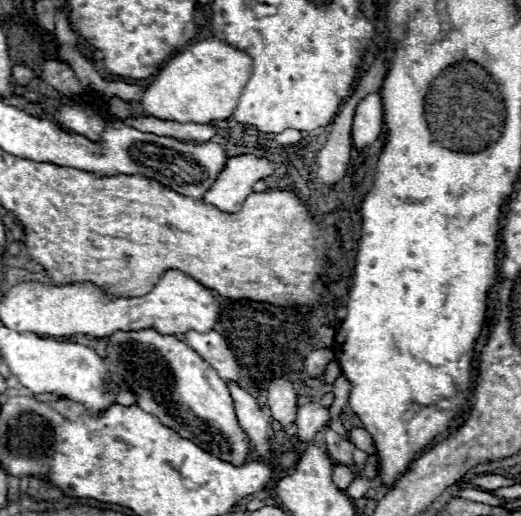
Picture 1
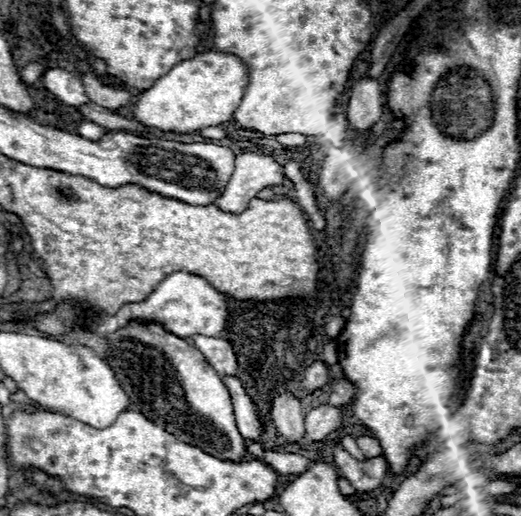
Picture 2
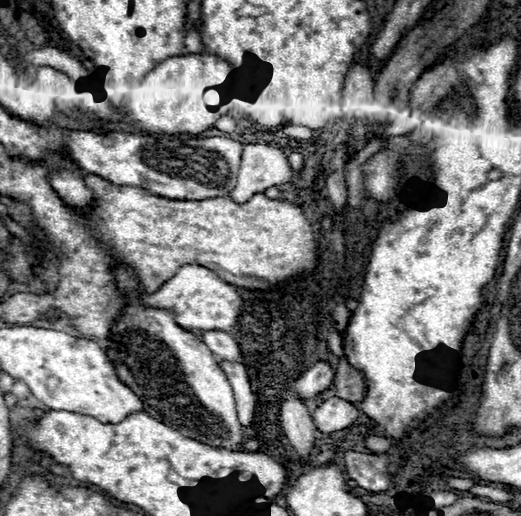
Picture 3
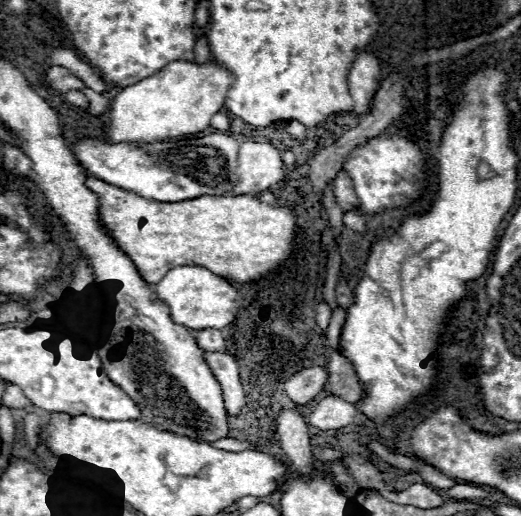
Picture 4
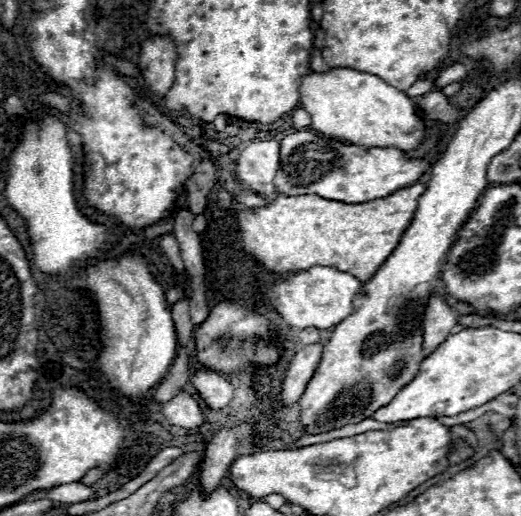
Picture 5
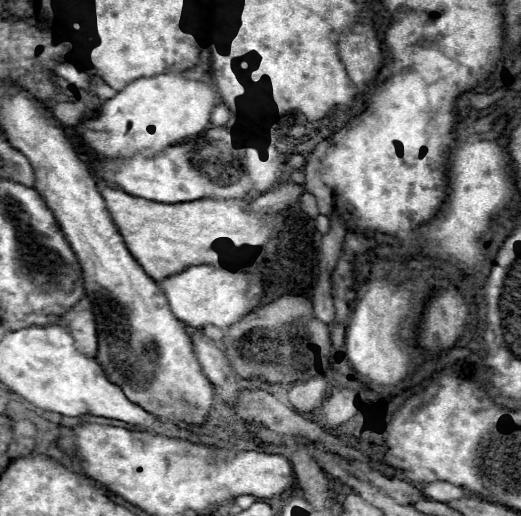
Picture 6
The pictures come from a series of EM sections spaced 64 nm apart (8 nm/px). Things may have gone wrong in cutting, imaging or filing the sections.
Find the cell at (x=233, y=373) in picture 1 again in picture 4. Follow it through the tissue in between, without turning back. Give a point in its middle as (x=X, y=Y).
(x=211, y=340)

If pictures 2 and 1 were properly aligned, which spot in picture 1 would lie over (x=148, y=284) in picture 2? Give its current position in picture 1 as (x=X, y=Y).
(x=145, y=279)

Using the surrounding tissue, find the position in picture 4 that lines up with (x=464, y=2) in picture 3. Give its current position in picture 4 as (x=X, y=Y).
(x=472, y=3)

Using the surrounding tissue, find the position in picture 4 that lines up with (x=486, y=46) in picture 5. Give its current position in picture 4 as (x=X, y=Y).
(x=34, y=46)

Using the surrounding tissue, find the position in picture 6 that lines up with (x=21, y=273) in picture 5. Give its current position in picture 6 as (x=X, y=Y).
(x=499, y=273)

